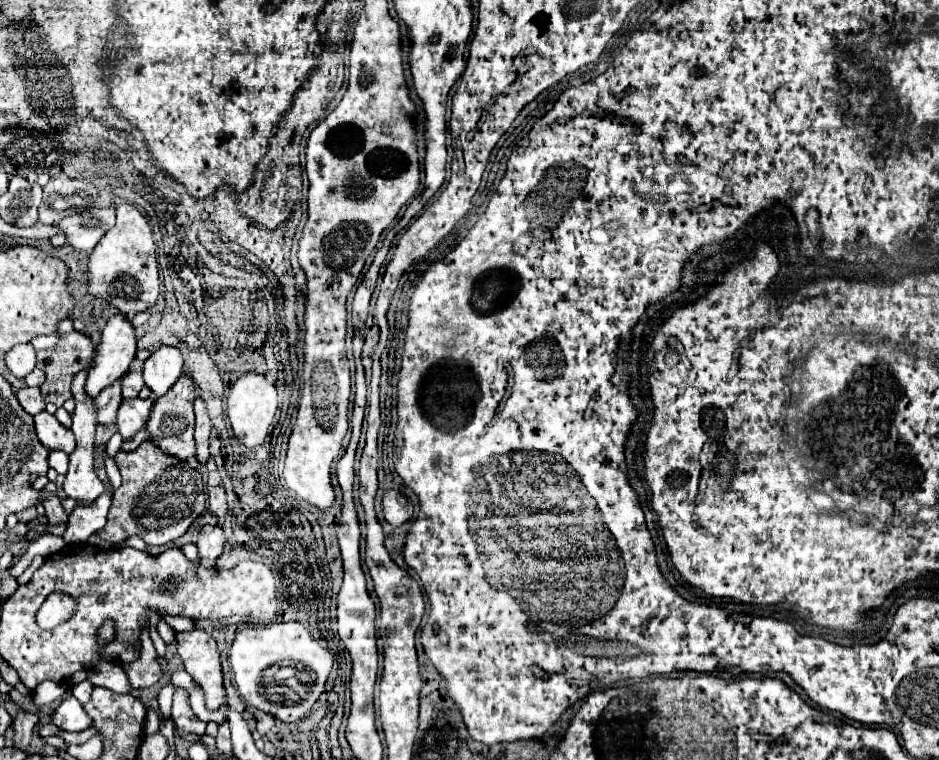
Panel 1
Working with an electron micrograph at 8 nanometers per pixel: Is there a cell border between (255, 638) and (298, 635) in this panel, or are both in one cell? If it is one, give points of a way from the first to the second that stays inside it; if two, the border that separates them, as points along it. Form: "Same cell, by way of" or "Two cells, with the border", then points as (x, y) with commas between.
Same cell, by way of (275, 638)

